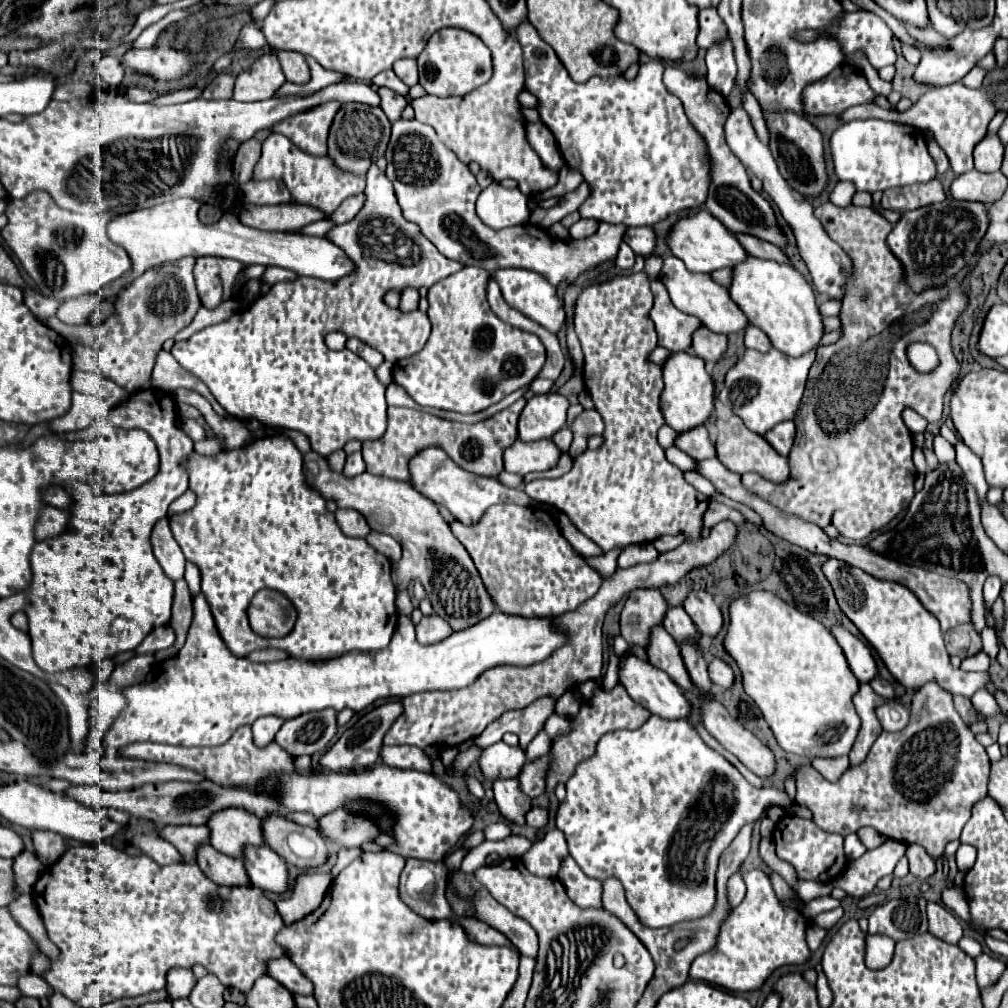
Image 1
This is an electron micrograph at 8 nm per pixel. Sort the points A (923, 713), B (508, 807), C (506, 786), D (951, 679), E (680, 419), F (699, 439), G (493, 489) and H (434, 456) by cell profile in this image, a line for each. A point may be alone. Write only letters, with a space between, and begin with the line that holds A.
A
B C
D
E
F
G H

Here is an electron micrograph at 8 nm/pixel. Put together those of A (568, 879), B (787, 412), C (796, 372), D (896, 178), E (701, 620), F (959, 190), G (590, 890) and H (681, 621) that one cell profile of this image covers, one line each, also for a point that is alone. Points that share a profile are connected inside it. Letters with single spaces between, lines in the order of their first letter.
A G
B C
D
E
F
H

